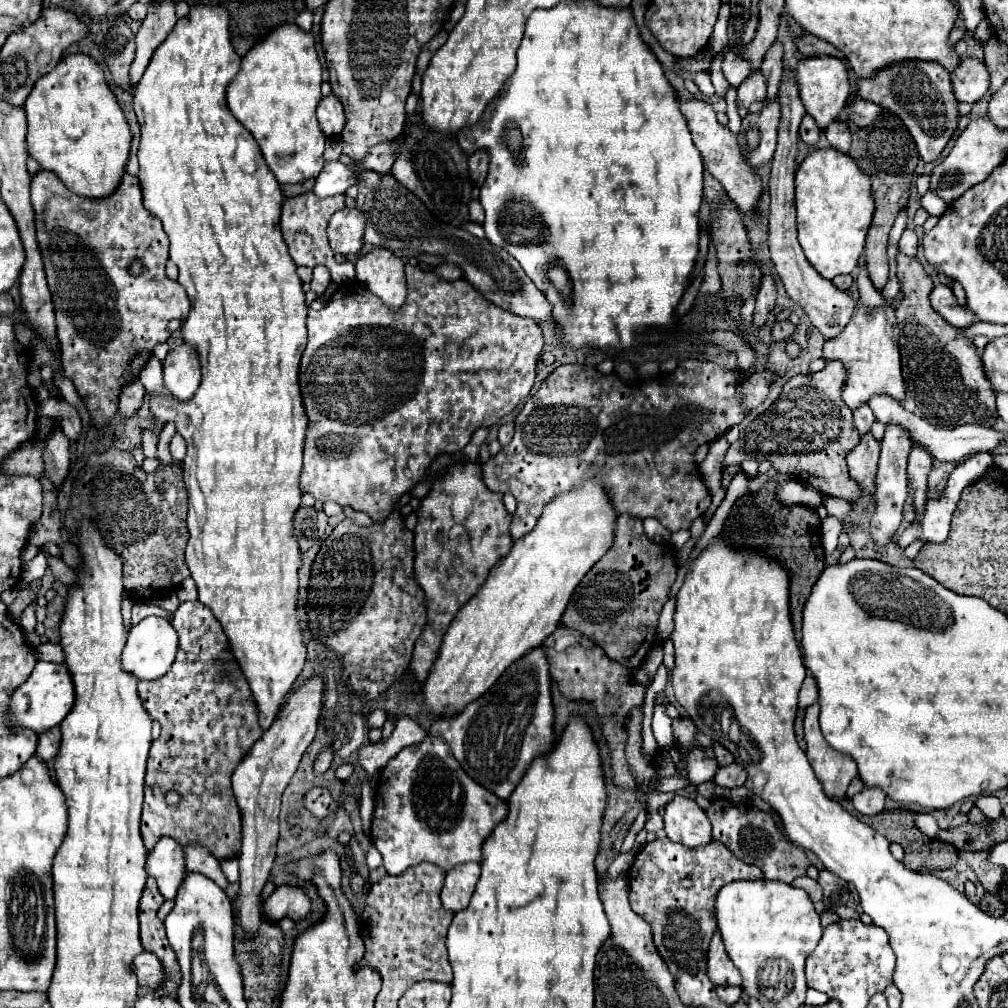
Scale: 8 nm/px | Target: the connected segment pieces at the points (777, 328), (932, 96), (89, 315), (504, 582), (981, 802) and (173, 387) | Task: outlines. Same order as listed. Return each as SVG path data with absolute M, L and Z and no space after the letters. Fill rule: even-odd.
M784 319L784 321L774 321L774 325L772 325L772 337L774 337L774 341L786 341L792 337L792 333L794 333L794 325L792 325L792 321L790 319Z
M904 61L896 63L888 69L882 69L874 75L874 79L860 79L858 81L858 95L896 113L904 119L910 135L916 141L920 157L926 163L938 159L946 143L950 141L952 133L958 127L958 101L952 91L950 73L944 71L938 63L920 63L920 61Z
M38 171L34 177L32 177L32 187L30 187L30 193L32 193L32 207L34 207L34 213L36 213L36 235L38 235L38 243L40 243L40 251L42 251L42 259L44 259L44 267L46 267L46 277L48 277L48 287L50 287L50 293L52 293L52 299L54 299L54 309L56 309L56 335L58 335L58 341L60 341L60 359L62 359L62 367L64 367L64 373L66 377L74 383L80 399L86 403L86 409L90 413L90 423L96 427L96 429L108 429L110 421L114 419L116 415L116 409L118 409L118 399L120 399L120 393L122 389L134 381L142 367L146 365L146 361L150 359L152 355L152 349L158 345L158 343L164 343L170 339L170 331L168 331L168 323L172 319L178 319L178 321L184 321L188 317L188 311L190 311L190 299L186 295L186 291L182 289L182 285L178 281L170 281L164 273L164 265L168 261L168 237L162 229L162 223L156 215L152 215L150 211L144 209L142 205L142 189L140 189L140 183L138 183L138 177L132 177L132 175L124 175L122 177L122 183L120 187L114 191L114 195L106 197L106 199L88 199L88 197L78 197L74 195L72 191L68 191L64 187L64 183L50 171ZM132 261L140 261L142 265L142 273L140 275L130 275L130 265Z
M584 481L546 503L536 527L522 539L516 539L512 551L504 559L496 561L480 591L476 591L476 595L458 611L456 619L452 621L442 641L440 657L436 659L422 687L424 705L430 709L430 713L440 715L446 707L460 713L468 703L486 693L508 665L520 659L526 651L542 645L542 641L558 627L558 621L576 585L592 569L592 565L604 557L606 551L610 551L614 543L616 519L618 513L614 511L604 485L598 481Z
M988 795L988 797L978 797L976 799L976 805L984 811L984 815L992 821L996 821L1000 815L1002 815L1002 805L1000 801L994 797L994 795Z
M178 343L164 359L164 383L180 401L188 401L200 385L200 359L190 343Z

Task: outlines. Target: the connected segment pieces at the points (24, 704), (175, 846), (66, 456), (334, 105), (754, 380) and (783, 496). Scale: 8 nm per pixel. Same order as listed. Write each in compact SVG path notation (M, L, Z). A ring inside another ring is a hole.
M38 661L28 681L16 689L16 695L12 695L10 719L12 723L30 727L34 733L44 733L50 727L62 723L62 719L72 709L72 703L74 703L74 687L72 687L72 677L68 675L68 667L64 667L64 663L58 665L58 663Z
M162 837L154 851L148 853L146 861L148 875L156 877L158 889L164 899L174 899L180 883L184 881L186 867L184 867L184 849L170 837Z
M56 427L48 437L44 459L46 459L46 477L54 485L60 485L68 475L68 467L70 467L70 441L66 439L60 427Z
M328 95L320 101L318 123L320 123L320 129L326 137L336 137L342 133L342 129L346 125L346 117L344 117L342 103L334 95Z
M762 369L762 371L750 375L748 381L744 381L744 383L738 387L738 391L744 393L744 407L746 407L748 411L752 411L754 407L758 407L758 405L766 399L774 377L776 377L774 373Z
M804 481L780 483L778 499L784 505L798 505L800 503L800 505L818 507L822 503L822 495L818 491L814 491L814 487L808 487L808 483L804 483Z

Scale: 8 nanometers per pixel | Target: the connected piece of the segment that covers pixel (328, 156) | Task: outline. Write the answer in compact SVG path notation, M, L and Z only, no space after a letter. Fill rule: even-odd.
M328 139L328 141L326 141L324 159L326 159L326 161L338 161L340 153L342 153L342 143L340 143L340 139Z

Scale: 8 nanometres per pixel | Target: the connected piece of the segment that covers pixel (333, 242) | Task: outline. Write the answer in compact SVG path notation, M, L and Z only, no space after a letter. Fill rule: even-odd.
M342 209L332 215L328 225L330 247L338 253L358 255L364 247L364 215L360 209Z

